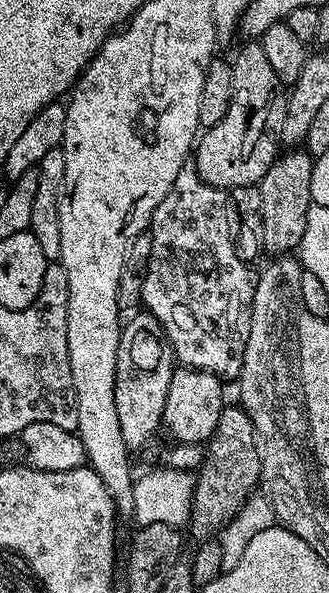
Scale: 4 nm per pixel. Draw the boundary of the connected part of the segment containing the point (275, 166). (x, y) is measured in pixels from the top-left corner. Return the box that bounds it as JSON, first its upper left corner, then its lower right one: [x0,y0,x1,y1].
[257,148,313,255]

